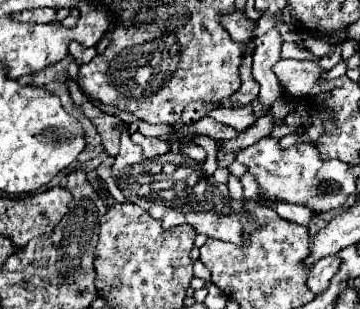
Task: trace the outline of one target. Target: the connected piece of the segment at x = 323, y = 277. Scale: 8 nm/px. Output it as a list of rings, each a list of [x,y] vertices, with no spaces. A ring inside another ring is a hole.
[[[330,255],[330,257],[324,257],[320,261],[316,261],[312,267],[310,267],[310,273],[308,273],[308,287],[312,293],[322,293],[324,287],[328,287],[330,279],[334,277],[334,273],[338,271],[340,267],[340,257],[338,255]]]

